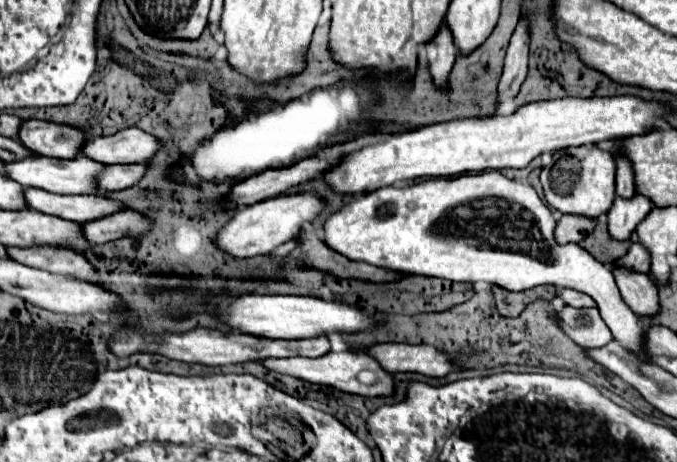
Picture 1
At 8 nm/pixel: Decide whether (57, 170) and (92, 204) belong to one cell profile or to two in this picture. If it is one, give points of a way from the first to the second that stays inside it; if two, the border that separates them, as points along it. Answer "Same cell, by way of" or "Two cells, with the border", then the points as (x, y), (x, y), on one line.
Two cells, with the border (26, 188), (34, 187), (39, 189), (45, 189), (45, 191), (49, 191), (49, 193), (58, 193), (61, 195), (103, 193)

